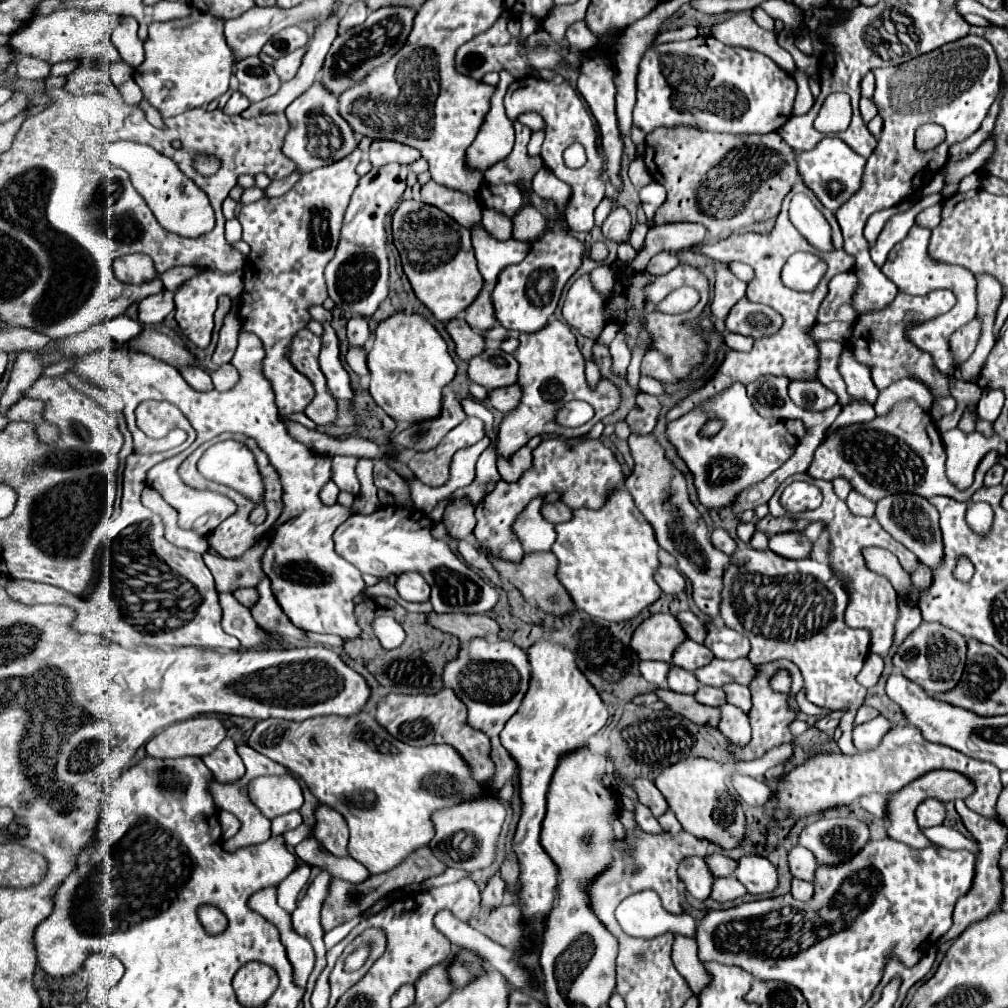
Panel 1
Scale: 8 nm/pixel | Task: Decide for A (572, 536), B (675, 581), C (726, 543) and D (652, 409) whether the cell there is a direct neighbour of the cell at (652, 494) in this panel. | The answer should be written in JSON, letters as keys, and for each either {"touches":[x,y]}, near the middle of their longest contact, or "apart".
{"A":{"touches":[643,516]},"B":{"touches":[681,573]},"C":{"touches":[717,547]},"D":{"touches":[642,434]}}

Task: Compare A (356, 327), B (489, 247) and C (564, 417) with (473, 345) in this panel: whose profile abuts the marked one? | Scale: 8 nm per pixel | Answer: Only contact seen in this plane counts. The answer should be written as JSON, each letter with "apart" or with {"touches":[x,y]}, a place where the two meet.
{"A":"apart","B":"apart","C":"apart"}

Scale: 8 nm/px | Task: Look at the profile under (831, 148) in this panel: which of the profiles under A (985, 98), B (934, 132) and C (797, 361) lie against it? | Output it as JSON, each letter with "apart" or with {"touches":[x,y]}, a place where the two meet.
{"A":{"touches":[857,191]},"B":"apart","C":{"touches":[817,197]}}

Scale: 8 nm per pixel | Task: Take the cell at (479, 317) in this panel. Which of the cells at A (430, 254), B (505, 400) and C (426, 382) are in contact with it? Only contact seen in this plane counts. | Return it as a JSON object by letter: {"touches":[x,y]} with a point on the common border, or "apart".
{"A":{"touches":[474,299]},"B":"apart","C":"apart"}

